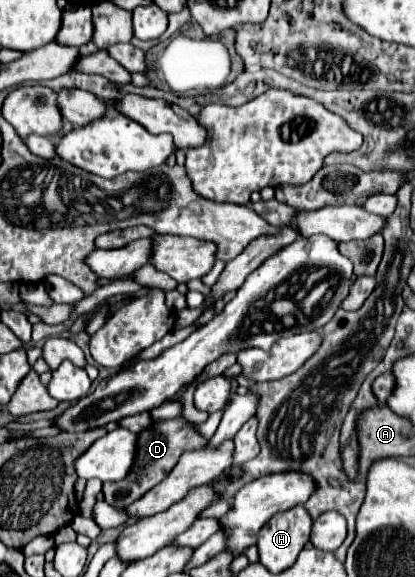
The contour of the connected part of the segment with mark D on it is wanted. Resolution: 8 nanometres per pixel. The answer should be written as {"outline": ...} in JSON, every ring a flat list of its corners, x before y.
{"outline":[[181,416,171,418,171,420,151,420,151,424,145,426,137,434,137,444,135,444,137,456,135,456,133,468,127,474,127,478,123,478,119,482,105,482,103,484,105,502,117,510,123,510,131,502,135,502,135,498,143,496,147,490,151,490,155,484,159,484,171,472,171,468,177,464,177,460,183,452,201,450,201,446,205,446,205,444,207,444,207,438,197,432,193,422,189,422]]}

